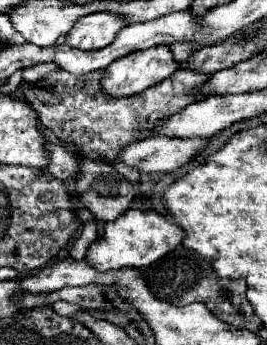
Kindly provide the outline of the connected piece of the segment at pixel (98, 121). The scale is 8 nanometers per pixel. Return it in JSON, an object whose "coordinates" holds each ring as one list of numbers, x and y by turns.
{"coordinates":[[60,70,46,78,40,78,34,84,24,84,24,94,28,102,36,108,42,124,48,126,60,140,76,144,82,150,82,156,88,156,92,160,98,160,100,156,106,160,116,160,122,146,140,140,144,132,150,130,150,126,154,126,158,120,168,118,180,108,200,100,190,94,198,84,204,84,208,80,208,76,204,74,178,70,170,78,146,88,140,94,126,98,106,98,100,92,100,76,100,70,84,76]]}

